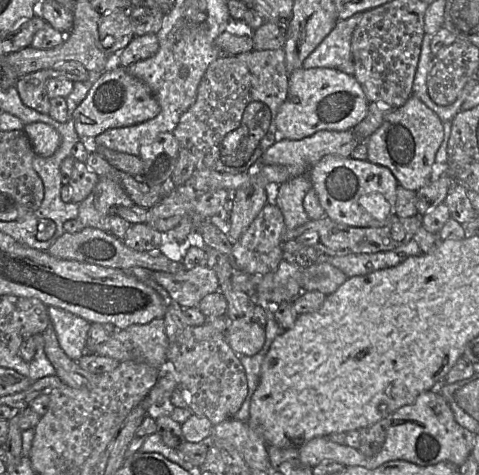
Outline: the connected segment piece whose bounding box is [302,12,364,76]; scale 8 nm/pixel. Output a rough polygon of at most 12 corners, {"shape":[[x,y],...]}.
{"shape":[[364,12],[339,20],[302,68],[355,75],[352,36]]}

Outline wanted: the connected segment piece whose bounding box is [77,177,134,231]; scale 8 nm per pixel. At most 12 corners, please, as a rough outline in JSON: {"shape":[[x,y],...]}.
{"shape":[[106,177],[79,204],[82,227],[109,231],[116,206],[134,202],[122,186]]}

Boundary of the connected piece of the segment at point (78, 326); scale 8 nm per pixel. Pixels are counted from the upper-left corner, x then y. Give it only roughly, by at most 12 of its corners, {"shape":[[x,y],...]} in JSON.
{"shape":[[47,308],[61,349],[77,361],[91,323]]}

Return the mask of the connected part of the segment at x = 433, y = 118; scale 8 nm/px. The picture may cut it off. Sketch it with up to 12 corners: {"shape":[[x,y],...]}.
{"shape":[[415,95],[367,139],[368,160],[417,192],[432,182],[440,117]]}

